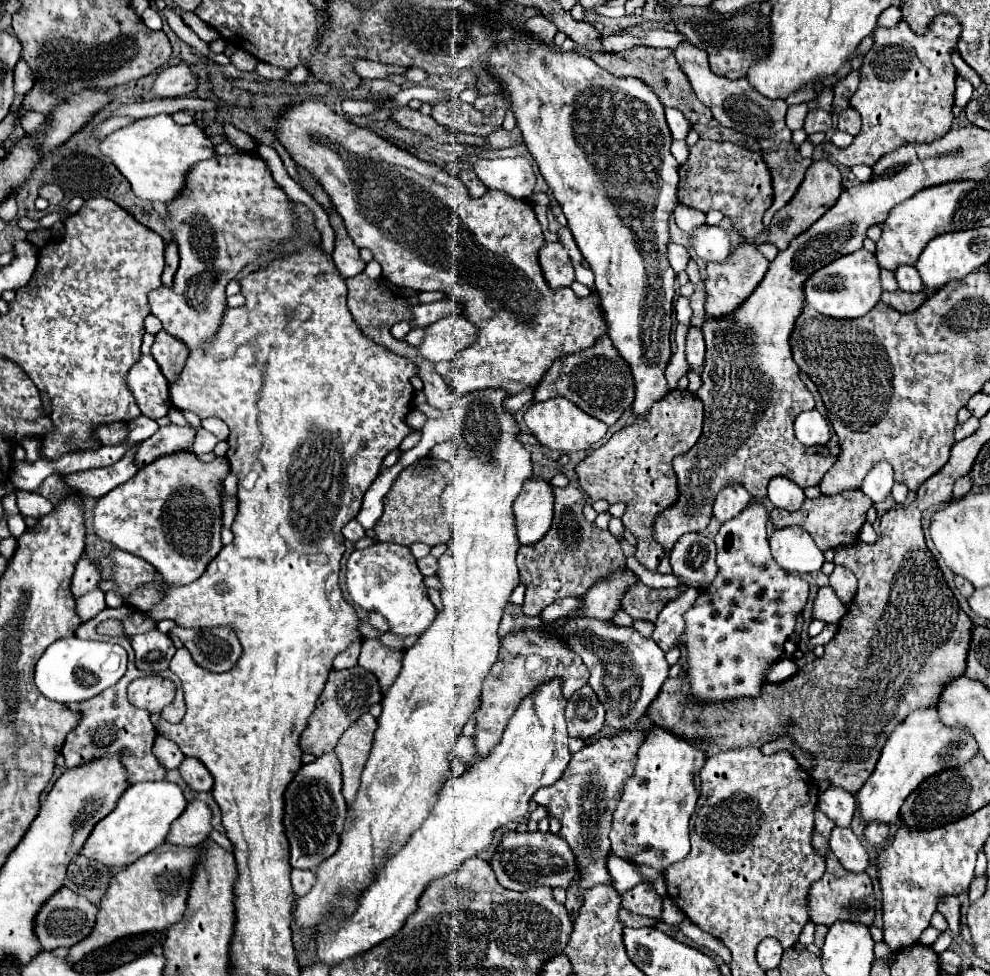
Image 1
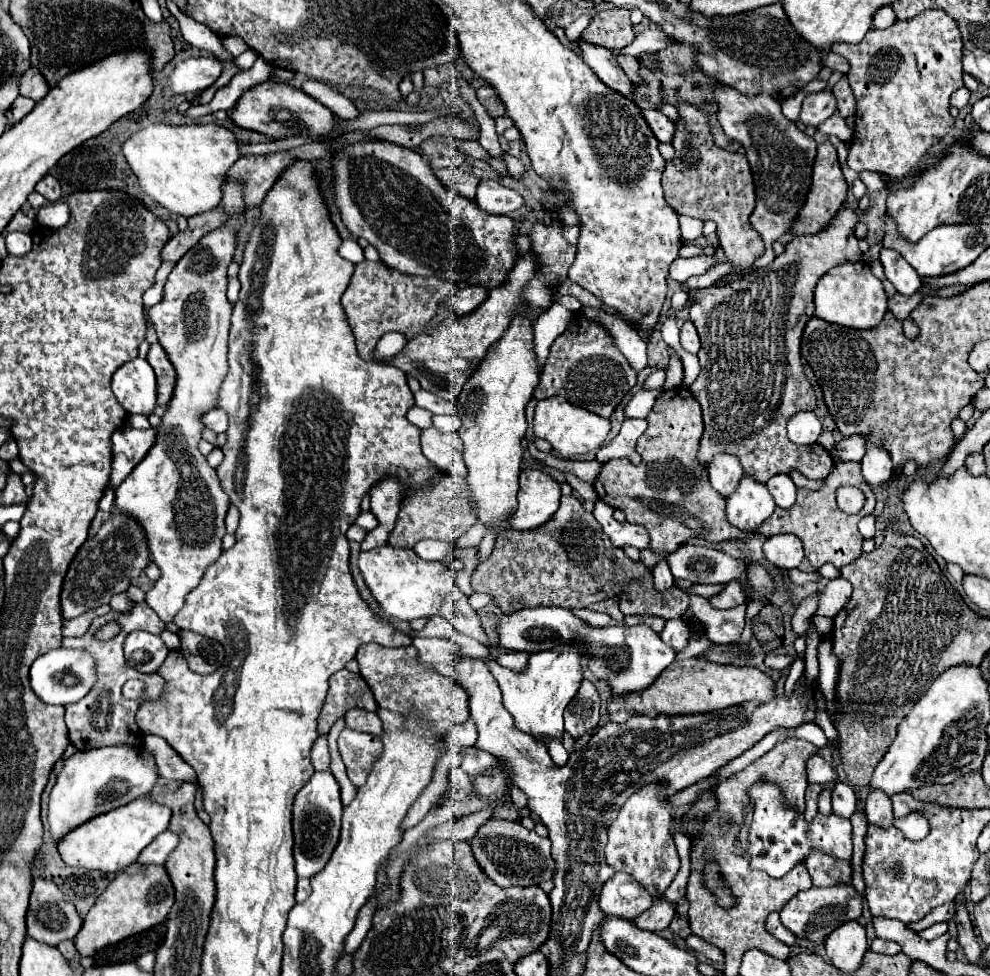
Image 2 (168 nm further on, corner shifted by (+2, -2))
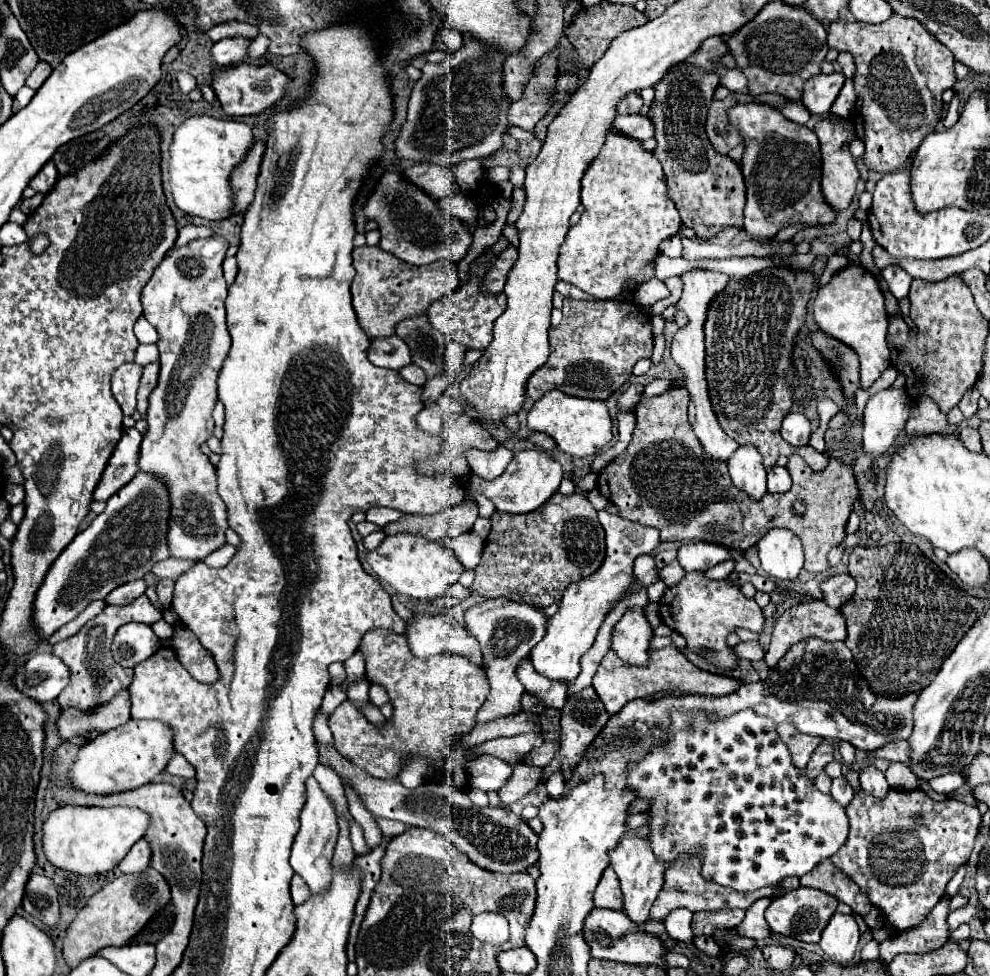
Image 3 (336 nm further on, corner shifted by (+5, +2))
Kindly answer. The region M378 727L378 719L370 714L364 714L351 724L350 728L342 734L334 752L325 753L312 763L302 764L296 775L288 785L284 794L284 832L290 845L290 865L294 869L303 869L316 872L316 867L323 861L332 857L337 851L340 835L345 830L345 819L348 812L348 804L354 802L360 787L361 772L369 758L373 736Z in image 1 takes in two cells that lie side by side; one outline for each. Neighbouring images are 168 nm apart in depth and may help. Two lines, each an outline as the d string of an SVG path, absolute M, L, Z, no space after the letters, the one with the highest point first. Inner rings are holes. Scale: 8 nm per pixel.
M364 714L342 734L334 753L339 758L342 795L347 804L354 802L360 787L361 772L369 758L378 719Z
M334 752L325 753L312 763L302 764L284 794L283 823L290 845L290 865L316 872L316 867L337 851L347 812L338 756Z

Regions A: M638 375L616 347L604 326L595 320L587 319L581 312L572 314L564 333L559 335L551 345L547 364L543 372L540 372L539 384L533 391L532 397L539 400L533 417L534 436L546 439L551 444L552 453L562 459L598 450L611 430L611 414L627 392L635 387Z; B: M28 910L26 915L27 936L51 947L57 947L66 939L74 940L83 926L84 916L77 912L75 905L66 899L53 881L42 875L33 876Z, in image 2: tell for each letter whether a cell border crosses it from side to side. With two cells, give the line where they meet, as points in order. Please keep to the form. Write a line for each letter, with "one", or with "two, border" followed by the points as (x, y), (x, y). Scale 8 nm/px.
A: two, border (539, 400), (559, 395), (572, 404), (609, 419)
B: one

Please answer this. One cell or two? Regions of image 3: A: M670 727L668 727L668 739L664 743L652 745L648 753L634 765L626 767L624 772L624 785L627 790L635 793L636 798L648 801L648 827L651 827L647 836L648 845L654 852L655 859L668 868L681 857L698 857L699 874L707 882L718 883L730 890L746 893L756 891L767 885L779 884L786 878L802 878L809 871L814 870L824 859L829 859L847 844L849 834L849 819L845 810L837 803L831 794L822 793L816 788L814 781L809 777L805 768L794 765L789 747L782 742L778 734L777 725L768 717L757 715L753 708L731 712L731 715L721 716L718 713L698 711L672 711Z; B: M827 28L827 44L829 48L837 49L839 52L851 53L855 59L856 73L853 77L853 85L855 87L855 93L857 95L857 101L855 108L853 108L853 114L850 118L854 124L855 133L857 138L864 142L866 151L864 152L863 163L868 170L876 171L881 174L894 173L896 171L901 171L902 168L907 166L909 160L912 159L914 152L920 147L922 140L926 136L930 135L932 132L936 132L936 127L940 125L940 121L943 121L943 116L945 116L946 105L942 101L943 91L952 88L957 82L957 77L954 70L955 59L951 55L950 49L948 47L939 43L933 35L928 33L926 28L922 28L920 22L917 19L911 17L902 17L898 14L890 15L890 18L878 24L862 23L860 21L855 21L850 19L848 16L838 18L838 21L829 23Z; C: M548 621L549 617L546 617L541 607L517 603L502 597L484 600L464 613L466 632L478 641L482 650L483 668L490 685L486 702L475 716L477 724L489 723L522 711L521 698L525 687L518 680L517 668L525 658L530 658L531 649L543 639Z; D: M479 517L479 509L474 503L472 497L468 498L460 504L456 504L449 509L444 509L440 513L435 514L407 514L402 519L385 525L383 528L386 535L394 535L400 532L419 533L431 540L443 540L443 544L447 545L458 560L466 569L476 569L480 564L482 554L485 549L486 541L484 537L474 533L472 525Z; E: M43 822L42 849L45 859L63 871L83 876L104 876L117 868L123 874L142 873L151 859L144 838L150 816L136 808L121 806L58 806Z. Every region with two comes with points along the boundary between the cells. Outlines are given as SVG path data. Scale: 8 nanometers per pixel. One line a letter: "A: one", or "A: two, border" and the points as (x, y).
A: one
B: one
C: one
D: two, border (472, 531), (469, 530), (454, 537), (446, 537), (443, 540)
E: two, border (142, 839), (140, 838), (127, 851), (117, 865)

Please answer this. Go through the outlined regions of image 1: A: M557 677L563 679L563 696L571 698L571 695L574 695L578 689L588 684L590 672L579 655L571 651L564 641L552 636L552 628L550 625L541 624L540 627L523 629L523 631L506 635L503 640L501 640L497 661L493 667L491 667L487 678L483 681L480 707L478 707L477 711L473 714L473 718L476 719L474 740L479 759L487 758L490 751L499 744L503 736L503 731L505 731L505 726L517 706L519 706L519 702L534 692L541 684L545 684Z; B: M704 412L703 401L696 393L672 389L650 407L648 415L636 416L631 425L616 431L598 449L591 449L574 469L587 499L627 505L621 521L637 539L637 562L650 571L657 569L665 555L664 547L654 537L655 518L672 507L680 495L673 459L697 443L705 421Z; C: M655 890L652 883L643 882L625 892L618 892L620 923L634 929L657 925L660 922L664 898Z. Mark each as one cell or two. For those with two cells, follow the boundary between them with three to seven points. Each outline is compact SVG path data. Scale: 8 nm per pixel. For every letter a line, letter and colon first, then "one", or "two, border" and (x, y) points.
A: one
B: one
C: two, border (619, 908), (626, 908), (640, 915), (659, 918)

